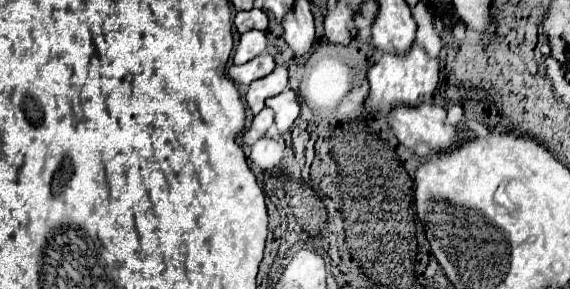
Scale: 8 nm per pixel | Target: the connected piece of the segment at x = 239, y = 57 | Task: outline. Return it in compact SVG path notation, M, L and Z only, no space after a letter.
M249 30L241 34L239 44L233 52L233 64L245 64L265 50L265 34L259 30Z

